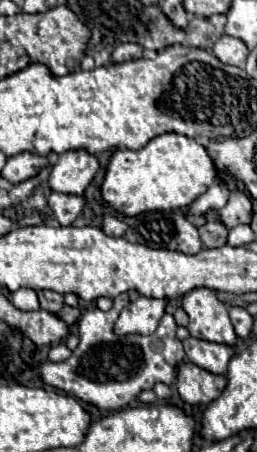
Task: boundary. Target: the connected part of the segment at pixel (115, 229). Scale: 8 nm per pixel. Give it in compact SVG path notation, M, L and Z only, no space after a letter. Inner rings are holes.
M105 215L105 217L103 217L103 227L101 227L101 229L107 231L107 235L115 235L115 237L119 237L119 235L125 233L127 225L125 225L121 219L113 217L113 215Z

